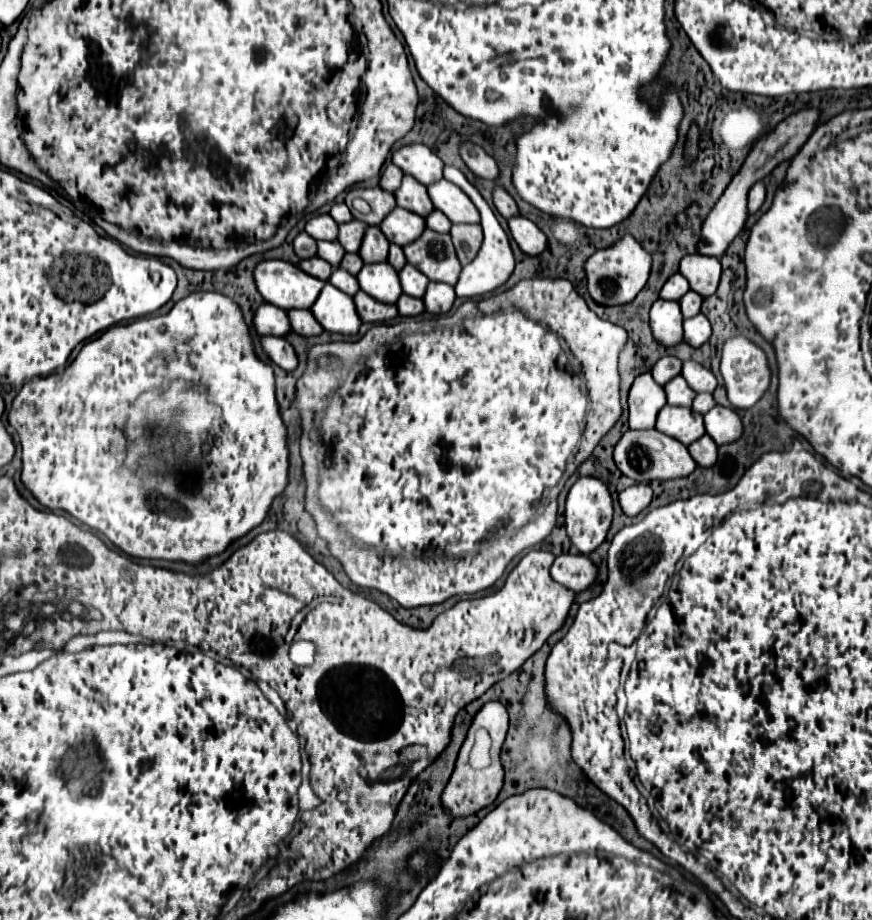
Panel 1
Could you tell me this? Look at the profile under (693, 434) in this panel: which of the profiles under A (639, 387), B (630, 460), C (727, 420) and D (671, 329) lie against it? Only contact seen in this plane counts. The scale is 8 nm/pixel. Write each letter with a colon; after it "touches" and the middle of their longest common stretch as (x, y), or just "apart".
A: touches (657, 414)
B: touches (671, 436)
C: touches (703, 423)
D: apart

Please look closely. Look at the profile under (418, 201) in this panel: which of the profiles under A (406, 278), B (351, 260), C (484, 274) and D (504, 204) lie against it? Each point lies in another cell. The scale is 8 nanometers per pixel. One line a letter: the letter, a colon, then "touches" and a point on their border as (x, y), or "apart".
A: apart
B: apart
C: apart
D: apart

